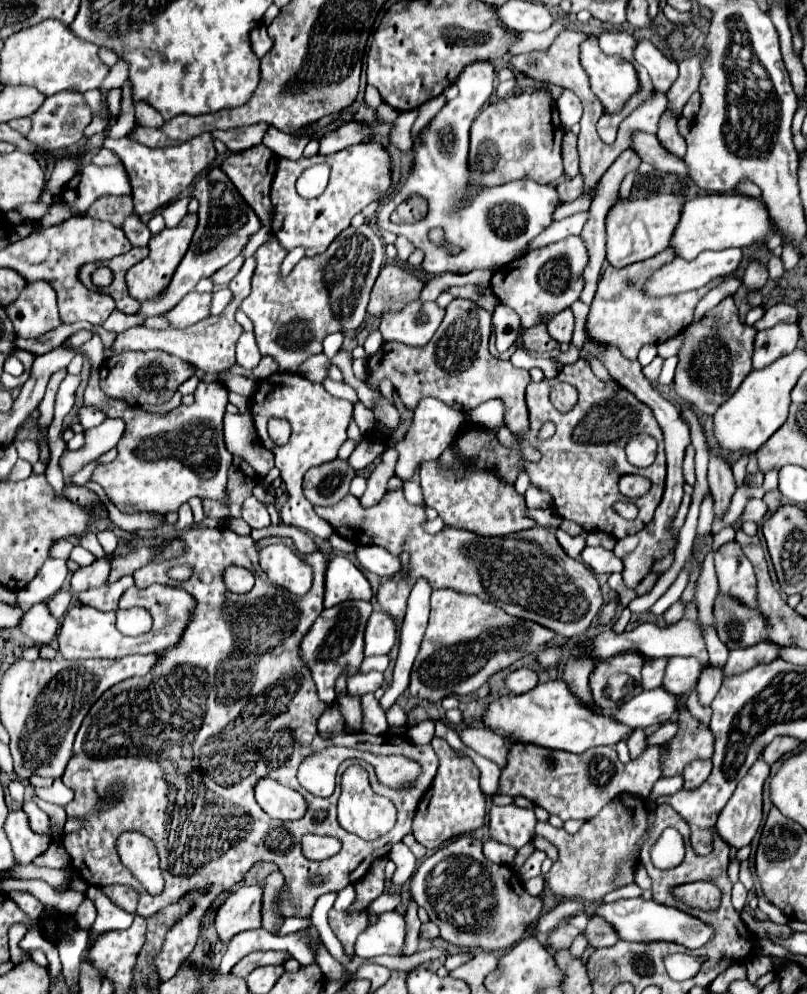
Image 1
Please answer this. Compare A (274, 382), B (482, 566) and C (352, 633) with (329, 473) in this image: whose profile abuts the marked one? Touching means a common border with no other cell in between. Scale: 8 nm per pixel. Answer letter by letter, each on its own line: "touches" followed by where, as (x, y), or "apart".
A: touches (304, 476)
B: touches (327, 505)
C: apart

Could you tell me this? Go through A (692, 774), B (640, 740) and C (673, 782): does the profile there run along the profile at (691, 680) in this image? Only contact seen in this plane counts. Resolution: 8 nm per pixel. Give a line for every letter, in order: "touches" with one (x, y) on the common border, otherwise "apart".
A: apart
B: apart
C: apart

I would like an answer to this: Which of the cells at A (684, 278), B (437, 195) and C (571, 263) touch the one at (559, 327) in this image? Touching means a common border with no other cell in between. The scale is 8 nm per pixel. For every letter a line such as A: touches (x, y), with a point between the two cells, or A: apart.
A: apart
B: apart
C: touches (559, 310)

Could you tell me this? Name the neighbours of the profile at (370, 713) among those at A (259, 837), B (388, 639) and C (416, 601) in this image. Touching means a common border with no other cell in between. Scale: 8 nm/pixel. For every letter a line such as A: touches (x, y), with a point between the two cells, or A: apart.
A: touches (373, 733)
B: apart
C: touches (380, 706)

